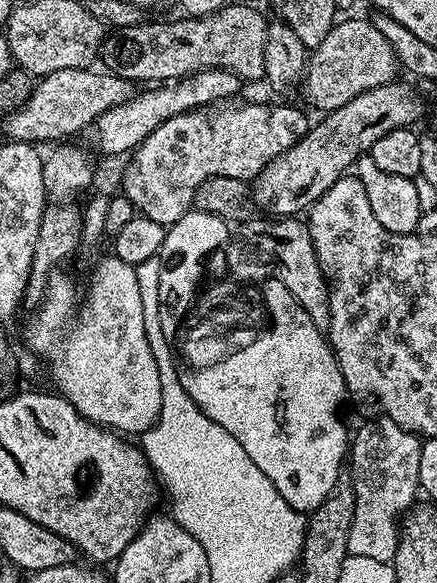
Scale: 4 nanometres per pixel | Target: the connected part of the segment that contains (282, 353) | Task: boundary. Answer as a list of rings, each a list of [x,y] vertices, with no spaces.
[[[268,278],[268,304],[272,304],[272,316],[276,316],[272,336],[264,336],[258,350],[236,356],[228,360],[228,364],[212,368],[212,372],[186,378],[183,380],[184,389],[207,416],[222,426],[222,430],[230,430],[230,434],[242,442],[242,450],[250,454],[254,466],[274,482],[278,494],[282,494],[294,510],[310,514],[326,502],[326,494],[330,494],[342,478],[340,467],[343,464],[345,467],[350,452],[350,432],[340,421],[340,403],[345,403],[346,389],[331,344],[325,333],[314,326],[310,314],[302,310],[296,301],[295,291],[279,278]]]

